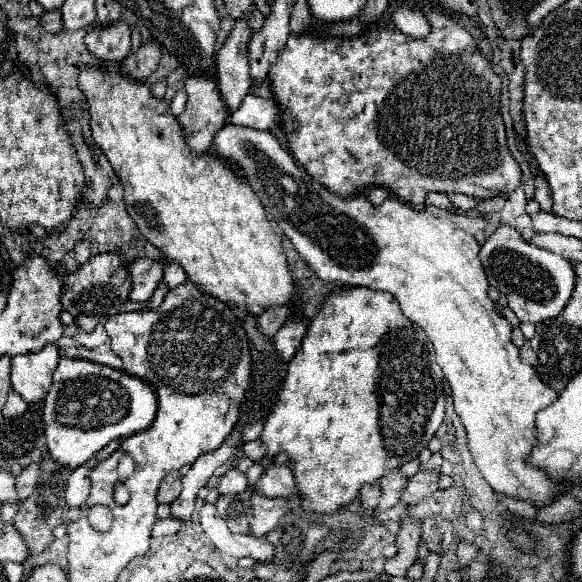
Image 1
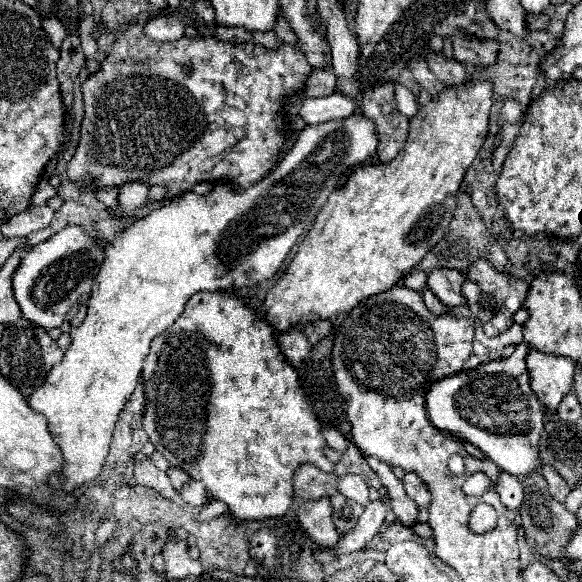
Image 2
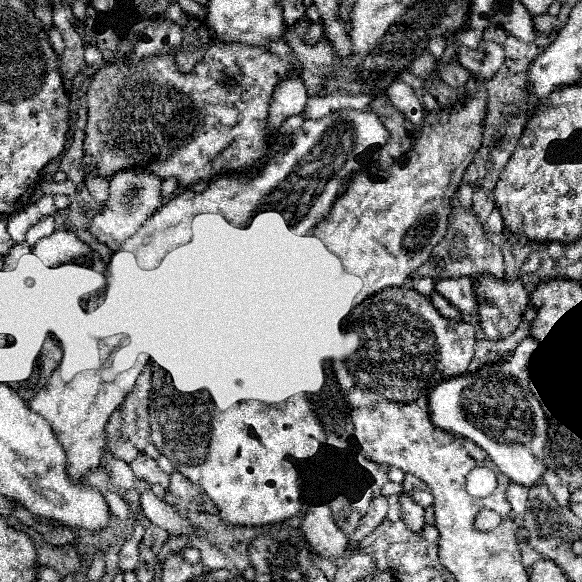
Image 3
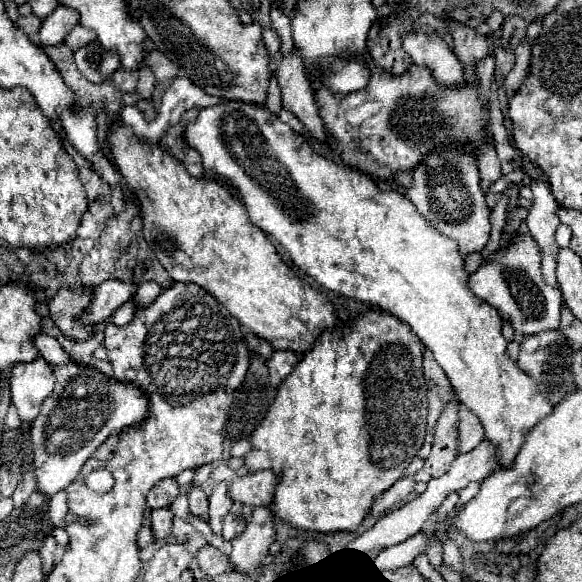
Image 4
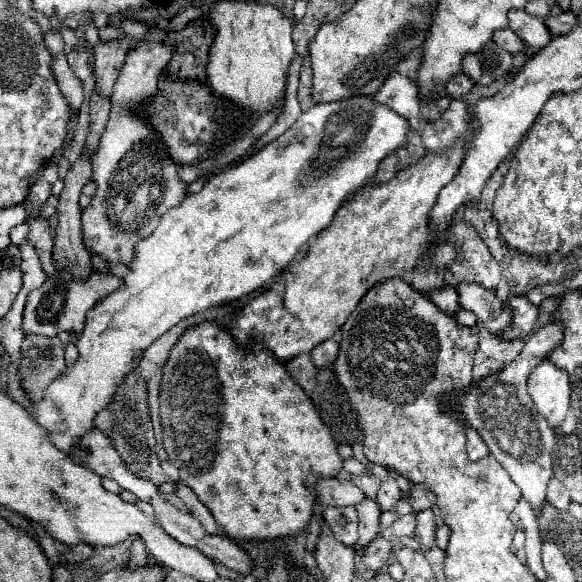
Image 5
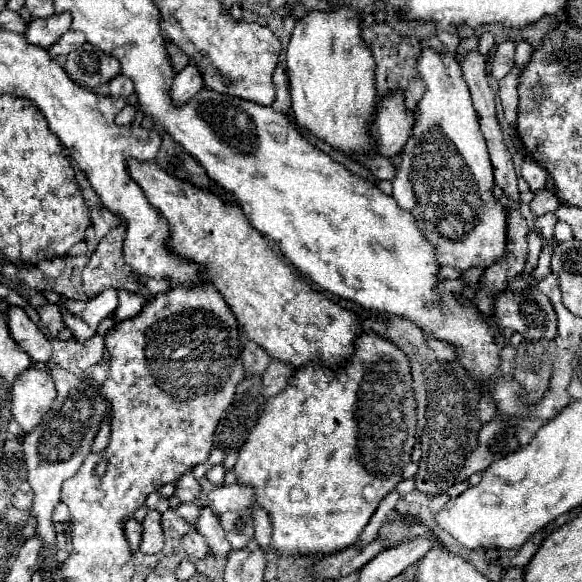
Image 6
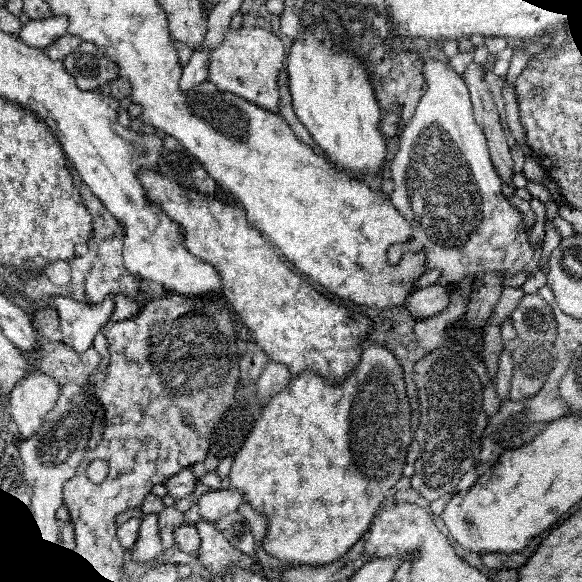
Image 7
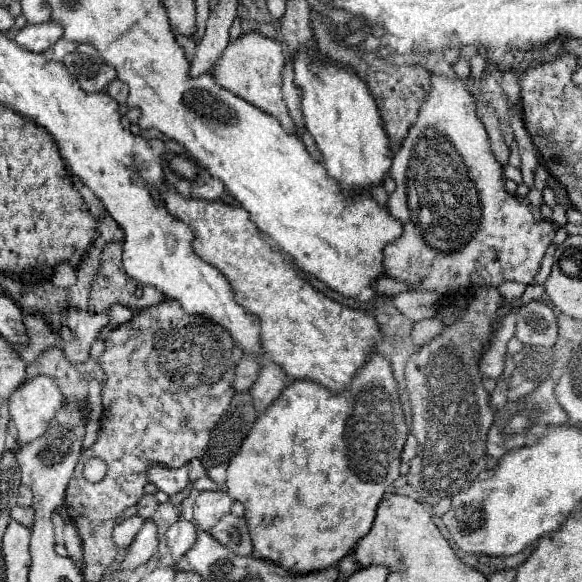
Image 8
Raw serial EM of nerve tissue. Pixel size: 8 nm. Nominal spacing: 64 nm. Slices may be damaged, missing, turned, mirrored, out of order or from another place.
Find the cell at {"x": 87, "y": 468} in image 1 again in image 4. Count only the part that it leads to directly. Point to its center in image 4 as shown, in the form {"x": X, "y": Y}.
{"x": 58, "y": 505}

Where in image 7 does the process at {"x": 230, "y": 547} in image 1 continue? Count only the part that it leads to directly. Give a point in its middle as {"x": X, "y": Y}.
{"x": 185, "y": 484}

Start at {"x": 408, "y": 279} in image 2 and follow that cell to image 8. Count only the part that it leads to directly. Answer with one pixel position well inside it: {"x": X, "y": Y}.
{"x": 119, "y": 314}

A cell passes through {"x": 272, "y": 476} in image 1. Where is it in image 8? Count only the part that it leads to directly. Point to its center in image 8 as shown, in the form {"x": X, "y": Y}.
{"x": 211, "y": 507}

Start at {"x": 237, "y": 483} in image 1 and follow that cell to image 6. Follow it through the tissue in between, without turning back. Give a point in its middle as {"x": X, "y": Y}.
{"x": 209, "y": 526}

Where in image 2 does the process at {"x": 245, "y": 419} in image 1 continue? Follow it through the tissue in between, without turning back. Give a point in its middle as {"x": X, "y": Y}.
{"x": 315, "y": 376}

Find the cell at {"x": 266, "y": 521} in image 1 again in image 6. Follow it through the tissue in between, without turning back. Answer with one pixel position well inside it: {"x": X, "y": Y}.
{"x": 245, "y": 572}

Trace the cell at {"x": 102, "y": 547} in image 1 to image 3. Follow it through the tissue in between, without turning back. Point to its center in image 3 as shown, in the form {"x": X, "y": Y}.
{"x": 394, "y": 348}

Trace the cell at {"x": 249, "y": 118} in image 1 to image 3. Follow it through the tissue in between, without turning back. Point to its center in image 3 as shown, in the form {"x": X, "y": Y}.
{"x": 317, "y": 107}

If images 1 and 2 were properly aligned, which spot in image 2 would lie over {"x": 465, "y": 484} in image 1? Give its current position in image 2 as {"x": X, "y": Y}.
{"x": 116, "y": 484}

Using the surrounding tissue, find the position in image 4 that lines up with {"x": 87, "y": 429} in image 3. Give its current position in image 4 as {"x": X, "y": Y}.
{"x": 494, "y": 429}

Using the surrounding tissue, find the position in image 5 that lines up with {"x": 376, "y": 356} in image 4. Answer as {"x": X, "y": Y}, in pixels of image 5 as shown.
{"x": 205, "y": 356}

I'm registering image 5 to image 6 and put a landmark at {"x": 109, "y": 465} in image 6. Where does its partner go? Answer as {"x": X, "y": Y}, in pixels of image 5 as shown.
{"x": 472, "y": 465}

